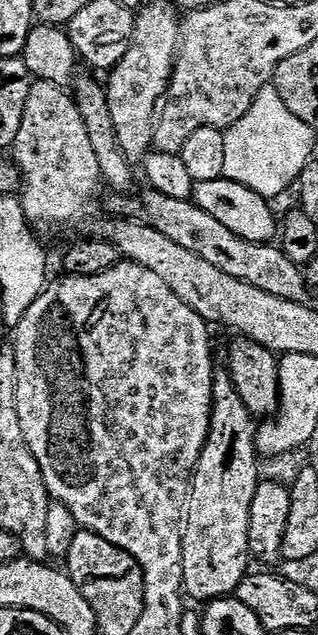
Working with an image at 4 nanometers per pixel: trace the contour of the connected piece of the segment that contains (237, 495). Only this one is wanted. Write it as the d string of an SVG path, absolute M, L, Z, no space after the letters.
M217 373L212 383L212 423L196 465L192 493L188 495L188 517L184 520L182 540L184 588L187 597L197 598L200 604L235 595L250 570L250 504L254 504L254 492L262 481L257 429L254 416L242 404L242 396L232 383L231 374Z

